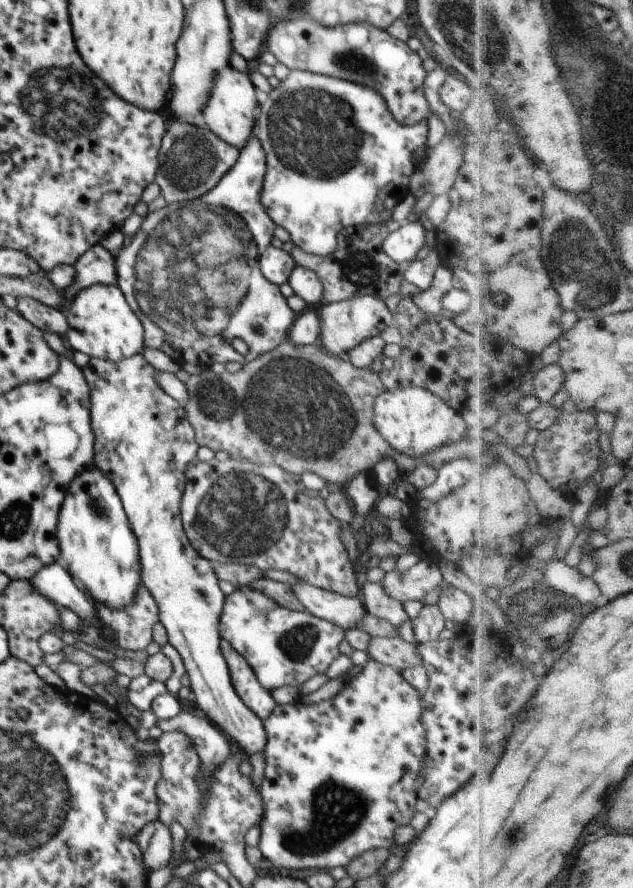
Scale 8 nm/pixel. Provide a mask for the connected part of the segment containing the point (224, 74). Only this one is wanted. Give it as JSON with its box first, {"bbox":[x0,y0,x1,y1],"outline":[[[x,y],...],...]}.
{"bbox":[200,66,259,150],"outline":[[[232,66],[224,68],[224,70],[218,70],[212,84],[214,86],[212,86],[210,98],[208,98],[208,102],[206,102],[206,106],[204,106],[202,116],[200,117],[201,123],[208,126],[226,144],[242,150],[246,146],[248,138],[255,133],[259,106],[254,90],[255,87],[251,83],[251,79],[244,72],[238,72]]]}

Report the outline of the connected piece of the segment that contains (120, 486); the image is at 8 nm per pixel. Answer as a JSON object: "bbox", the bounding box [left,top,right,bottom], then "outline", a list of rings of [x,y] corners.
{"bbox":[81,354,268,756],"outline":[[[143,354],[124,358],[120,362],[91,357],[90,362],[81,370],[90,388],[90,428],[94,432],[94,465],[114,485],[130,520],[132,532],[140,548],[142,583],[146,585],[158,605],[159,621],[166,629],[168,642],[176,648],[182,658],[190,678],[190,688],[196,697],[194,704],[221,728],[224,734],[233,738],[248,756],[254,756],[258,752],[265,754],[264,747],[268,742],[268,736],[264,730],[263,720],[242,702],[234,690],[227,662],[220,648],[219,618],[226,595],[218,585],[214,564],[192,546],[183,528],[181,500],[186,484],[185,471],[190,462],[197,458],[196,452],[199,448],[195,430],[188,422],[185,408],[158,386],[154,378],[156,369],[144,359]]]}

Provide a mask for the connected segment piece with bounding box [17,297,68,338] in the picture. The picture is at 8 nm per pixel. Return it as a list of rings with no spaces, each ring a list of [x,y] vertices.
[[[19,297],[17,310],[28,322],[31,322],[42,331],[54,332],[65,337],[68,332],[68,320],[63,312],[34,300],[34,298]]]

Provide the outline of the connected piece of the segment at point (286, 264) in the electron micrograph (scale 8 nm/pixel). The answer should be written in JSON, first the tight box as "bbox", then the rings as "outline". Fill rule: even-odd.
{"bbox":[260,245,296,286],"outline":[[[272,245],[260,254],[260,271],[267,281],[273,282],[275,285],[281,286],[288,282],[290,274],[296,264],[290,254],[283,249],[278,249]]]}

